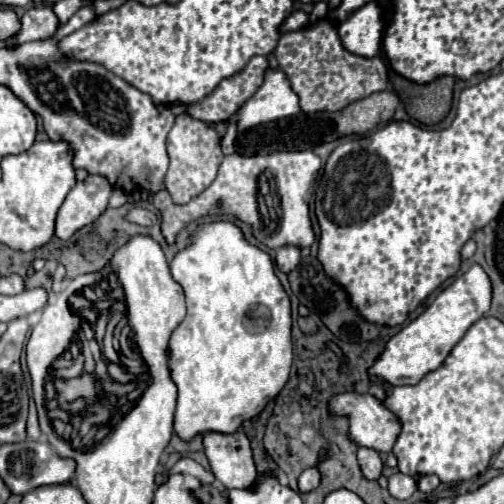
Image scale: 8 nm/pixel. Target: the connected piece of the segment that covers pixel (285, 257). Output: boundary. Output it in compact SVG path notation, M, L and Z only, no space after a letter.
M282 246L276 250L276 268L284 274L292 272L300 262L300 248L296 246Z

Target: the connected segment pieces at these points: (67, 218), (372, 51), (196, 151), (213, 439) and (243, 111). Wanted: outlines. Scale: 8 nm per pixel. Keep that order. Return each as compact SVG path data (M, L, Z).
M96 174L88 176L84 182L76 182L58 210L54 236L58 240L70 240L82 226L98 220L108 208L110 194L112 186L104 176Z
M376 2L364 4L338 26L344 48L352 54L374 58L380 54L384 32L384 10Z
M178 114L174 128L168 134L168 156L170 168L166 174L166 188L176 204L186 204L190 202L190 198L212 184L212 178L216 178L218 174L218 166L224 154L220 150L220 136L216 134L212 124L196 120L190 114Z
M244 432L204 434L206 456L218 482L228 490L232 488L254 488L258 484L258 472L252 458L250 440Z
M268 68L264 74L264 84L258 88L258 92L248 98L230 118L226 118L226 122L234 122L238 130L246 130L292 116L298 110L298 96L290 88L288 76L280 68Z

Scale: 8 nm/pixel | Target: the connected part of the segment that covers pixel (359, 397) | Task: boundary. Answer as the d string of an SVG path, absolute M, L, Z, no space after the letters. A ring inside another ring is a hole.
M344 392L344 394L336 394L330 400L330 410L336 412L336 414L342 414L342 416L350 418L350 438L358 446L374 448L376 452L392 452L392 448L396 444L396 438L398 438L398 434L402 430L402 424L398 420L398 416L384 406L384 402L380 402L372 394Z

